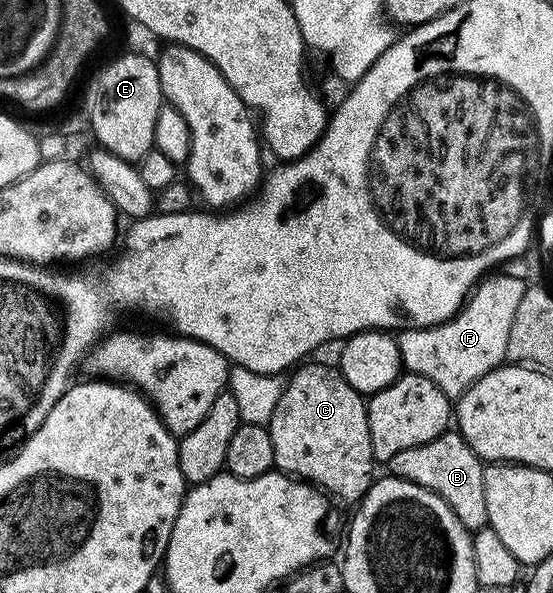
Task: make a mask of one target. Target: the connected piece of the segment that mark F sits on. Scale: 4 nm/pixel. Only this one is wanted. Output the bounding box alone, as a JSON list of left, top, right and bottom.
[398,273,529,401]

